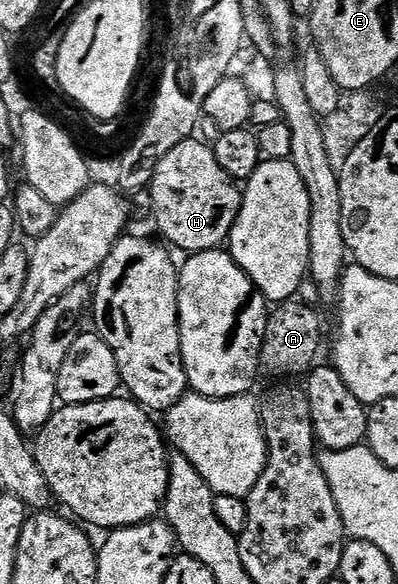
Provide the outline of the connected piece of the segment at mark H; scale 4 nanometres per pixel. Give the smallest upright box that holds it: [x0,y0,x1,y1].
[149,136,243,251]

